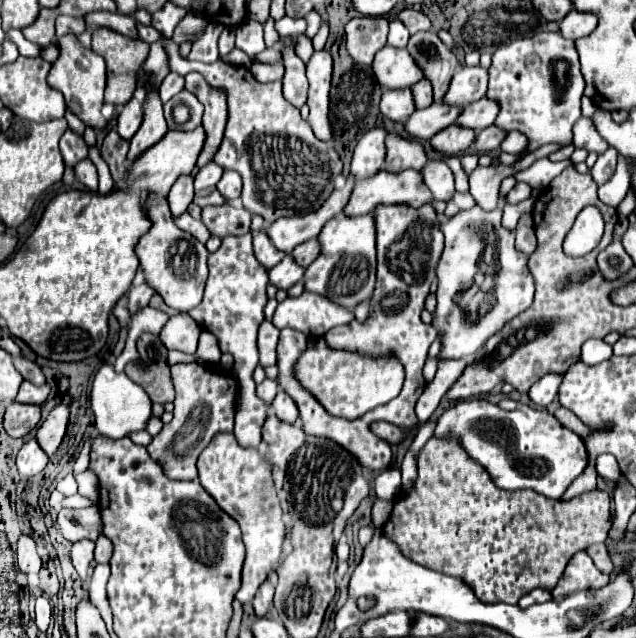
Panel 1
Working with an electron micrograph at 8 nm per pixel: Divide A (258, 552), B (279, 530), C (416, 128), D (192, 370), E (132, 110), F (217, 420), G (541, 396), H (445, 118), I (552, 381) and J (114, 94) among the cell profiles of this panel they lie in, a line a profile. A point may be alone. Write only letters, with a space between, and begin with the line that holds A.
A B
C H
D F
E
G I
J

